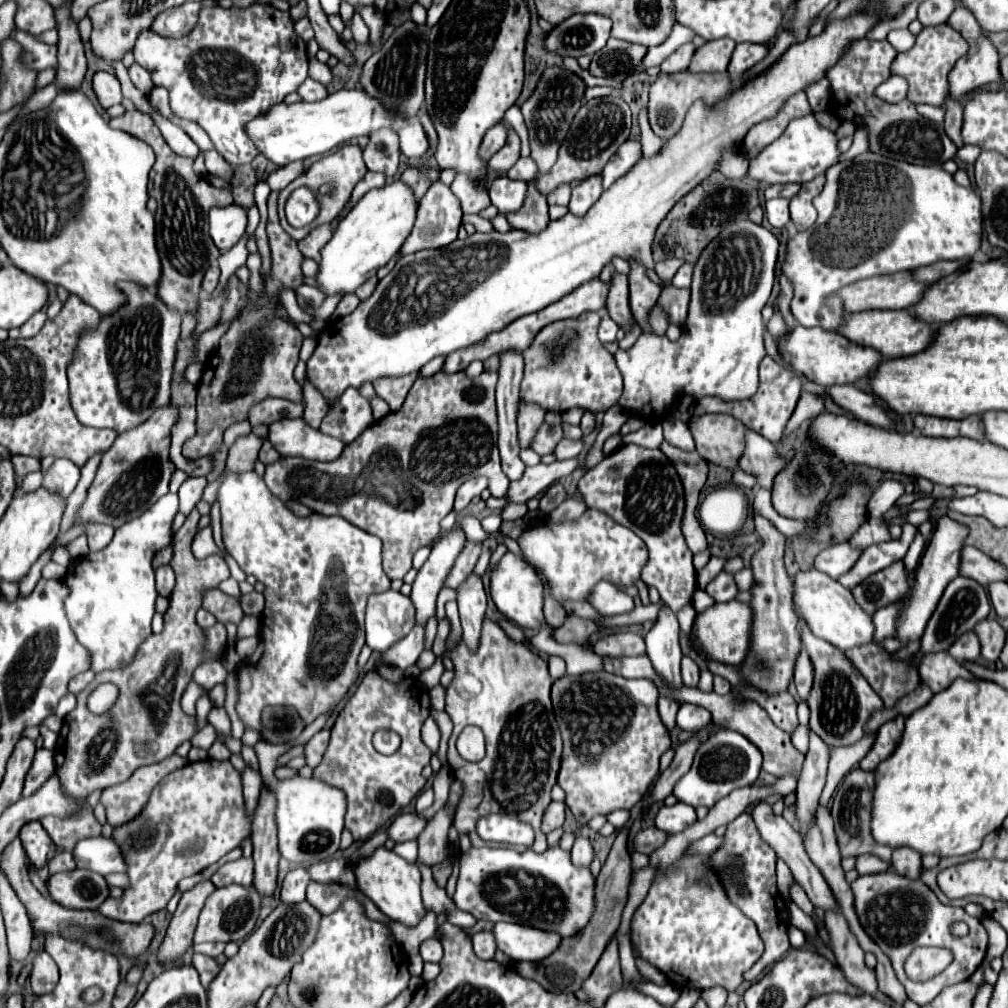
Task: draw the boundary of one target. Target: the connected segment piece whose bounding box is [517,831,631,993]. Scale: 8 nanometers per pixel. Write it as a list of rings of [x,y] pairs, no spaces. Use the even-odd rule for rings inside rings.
[[[621,831],[615,837],[615,843],[611,847],[611,853],[605,861],[605,865],[601,867],[601,873],[597,877],[597,889],[595,889],[595,897],[597,897],[597,911],[589,923],[589,927],[585,927],[581,933],[563,939],[561,945],[557,947],[555,953],[551,953],[549,957],[541,959],[541,961],[531,961],[531,963],[519,963],[517,965],[517,973],[525,979],[533,979],[539,985],[543,985],[543,989],[551,991],[551,993],[575,993],[581,989],[581,983],[591,975],[593,967],[597,965],[597,961],[601,959],[603,951],[607,949],[609,941],[613,939],[619,921],[621,921],[621,913],[623,907],[627,905],[627,897],[629,897],[629,883],[631,883],[631,859],[627,853],[627,831]]]

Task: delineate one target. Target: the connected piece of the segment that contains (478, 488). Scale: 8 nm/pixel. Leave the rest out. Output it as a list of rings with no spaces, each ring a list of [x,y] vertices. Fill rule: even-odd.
[[[473,477],[473,479],[469,479],[469,481],[465,481],[461,487],[459,487],[459,491],[457,491],[457,497],[455,497],[455,511],[459,513],[459,511],[463,511],[469,503],[471,503],[471,499],[475,497],[475,495],[479,495],[483,489],[487,489],[489,487],[489,479],[487,477]]]

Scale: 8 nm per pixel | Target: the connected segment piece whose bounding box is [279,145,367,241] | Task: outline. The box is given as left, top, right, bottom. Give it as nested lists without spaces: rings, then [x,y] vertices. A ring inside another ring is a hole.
[[[347,145],[347,147],[341,147],[339,151],[335,151],[333,155],[327,155],[327,157],[323,157],[323,159],[319,159],[319,161],[315,161],[303,175],[299,175],[293,183],[289,183],[281,193],[279,193],[279,219],[281,219],[281,227],[289,233],[289,237],[293,237],[295,241],[301,241],[303,237],[307,237],[311,231],[313,231],[313,227],[317,229],[319,225],[323,225],[323,223],[329,223],[329,221],[333,221],[335,217],[337,217],[337,213],[345,207],[345,203],[349,201],[349,195],[351,195],[351,191],[353,191],[353,187],[355,187],[355,183],[363,177],[367,173],[367,167],[365,167],[365,163],[363,163],[363,157],[361,157],[361,149],[359,147],[351,147],[351,145]],[[301,185],[305,185],[305,187],[311,187],[311,189],[317,189],[317,187],[321,187],[321,185],[329,185],[329,187],[333,187],[333,191],[331,193],[327,193],[325,195],[325,209],[321,211],[321,217],[317,217],[311,225],[307,225],[307,227],[303,227],[303,229],[295,229],[295,227],[291,227],[289,223],[287,223],[287,219],[285,219],[285,211],[283,211],[283,207],[285,207],[285,201],[287,201],[287,197],[293,193],[293,189],[297,189],[297,187],[301,187]]]

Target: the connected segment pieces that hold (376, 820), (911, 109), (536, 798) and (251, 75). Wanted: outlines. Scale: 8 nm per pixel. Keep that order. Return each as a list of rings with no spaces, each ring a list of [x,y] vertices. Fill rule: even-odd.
[[[369,671],[359,683],[353,697],[347,701],[345,709],[339,713],[333,729],[329,747],[323,755],[323,761],[313,769],[313,777],[321,779],[333,787],[341,787],[347,797],[347,813],[345,813],[345,829],[351,831],[355,841],[365,841],[379,829],[383,829],[403,807],[411,803],[411,799],[423,789],[425,777],[421,775],[423,767],[431,759],[431,751],[421,741],[421,725],[429,717],[429,695],[419,679],[405,677],[401,685],[393,685],[385,681],[377,671]],[[377,729],[393,729],[401,737],[401,747],[393,755],[381,755],[373,745],[371,737]]]
[[[851,41],[839,61],[827,71],[827,79],[833,87],[833,105],[837,105],[833,107],[833,111],[841,119],[869,127],[869,145],[873,153],[881,153],[885,157],[901,159],[915,165],[943,165],[945,161],[955,157],[957,145],[945,135],[941,123],[933,123],[921,117],[911,101],[889,105],[873,99],[875,87],[883,83],[883,75],[889,75],[889,67],[895,57],[897,51],[889,41]]]
[[[491,619],[483,621],[477,649],[471,649],[465,639],[459,637],[453,641],[449,657],[453,661],[455,677],[447,687],[445,705],[445,711],[453,721],[447,759],[453,777],[463,785],[455,827],[459,833],[469,835],[473,847],[481,847],[481,837],[475,833],[477,819],[487,813],[509,813],[533,825],[535,843],[531,849],[543,853],[547,841],[541,831],[541,819],[551,803],[551,789],[557,783],[563,751],[563,739],[549,697],[553,679],[549,677],[547,661],[527,643],[509,639]],[[467,725],[477,725],[485,735],[487,755],[479,763],[461,759],[455,749],[455,739]]]
[[[253,3],[249,7],[223,9],[219,5],[207,7],[199,15],[199,23],[185,39],[163,39],[157,33],[143,31],[135,43],[135,61],[149,71],[155,85],[167,87],[171,93],[171,109],[177,117],[199,123],[211,137],[217,153],[231,165],[239,167],[251,163],[259,151],[249,139],[245,127],[249,121],[267,115],[269,109],[297,91],[307,79],[307,49],[305,41],[293,31],[289,13],[283,13],[267,3]]]

